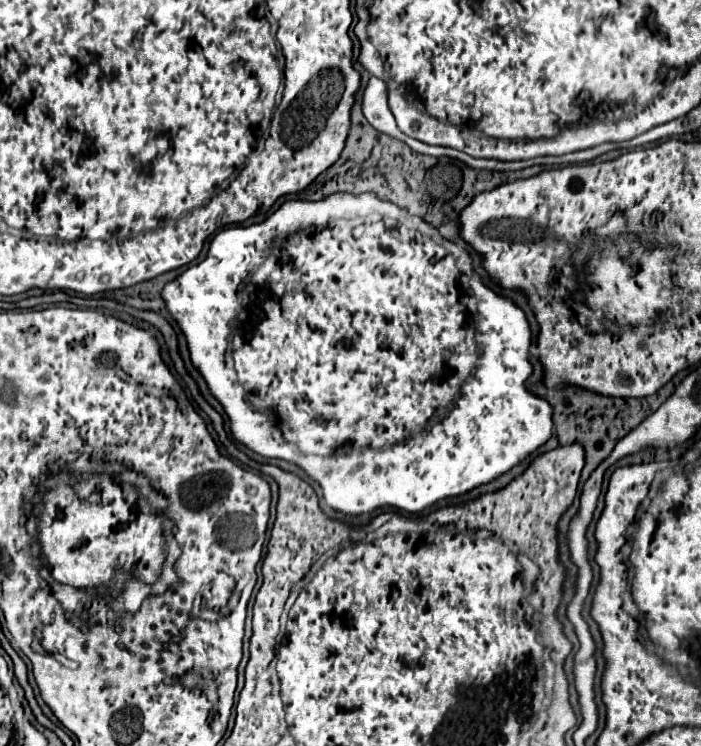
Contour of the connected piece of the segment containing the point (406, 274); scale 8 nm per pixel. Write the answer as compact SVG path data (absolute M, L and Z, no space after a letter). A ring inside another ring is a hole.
M336 192L336 194L330 194L322 200L316 200L316 202L308 202L308 200L286 200L274 214L270 214L264 222L260 224L252 224L252 226L238 226L238 228L226 228L222 232L218 232L214 236L214 240L210 242L210 248L208 248L208 256L198 262L198 264L192 264L188 270L184 270L178 278L174 278L172 282L168 282L162 290L162 298L166 302L166 310L170 312L170 316L176 320L176 324L180 326L180 330L184 332L186 336L186 342L188 342L188 350L190 350L190 360L194 364L194 368L202 374L202 378L206 380L208 384L208 390L212 392L212 396L222 404L224 412L228 414L230 418L230 430L232 430L232 436L236 442L244 444L246 448L250 448L252 452L264 456L264 458L282 458L282 460L288 460L288 462L294 462L296 466L300 466L310 478L314 478L320 488L322 488L322 496L326 500L326 504L336 510L336 512L342 512L344 516L360 516L360 514L372 514L374 510L378 508L396 508L396 510L404 510L404 512L410 512L410 514L418 514L418 512L424 512L426 508L434 506L436 502L440 500L448 500L448 498L456 498L460 494L466 494L478 486L484 486L488 482L494 482L496 478L500 478L502 474L510 472L516 464L522 464L532 452L536 452L542 444L546 444L552 434L554 434L554 420L552 420L552 408L550 408L550 402L546 402L546 398L538 398L536 394L528 392L528 386L526 386L526 380L530 378L532 374L532 362L528 360L530 358L530 344L532 344L532 328L530 328L530 322L524 314L524 310L508 296L502 296L502 294L496 294L492 288L485 286L479 276L475 273L472 268L472 259L470 254L462 249L458 249L457 245L450 242L449 240L442 237L438 231L435 231L431 235L431 227L420 217L411 216L405 209L394 206L394 202L390 200L384 200L380 198L378 194L374 192L362 192L362 194L346 194L346 192ZM456 260L461 261L463 266L467 266L468 270L463 270L465 273L469 273L468 278L464 272L458 270L456 266Z

